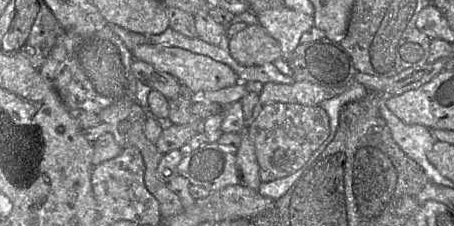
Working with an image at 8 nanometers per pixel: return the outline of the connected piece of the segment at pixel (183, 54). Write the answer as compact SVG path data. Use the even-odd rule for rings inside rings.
M147 43L136 46L131 52L134 59L149 63L157 69L171 74L182 87L187 87L197 96L200 96L204 91L220 90L240 82L238 75L230 66L184 48Z

